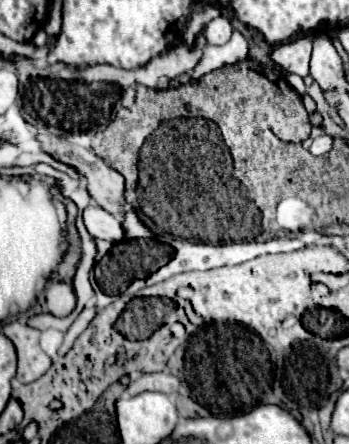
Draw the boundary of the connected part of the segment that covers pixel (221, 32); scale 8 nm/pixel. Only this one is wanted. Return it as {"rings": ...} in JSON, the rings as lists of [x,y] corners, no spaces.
{"rings":[[[224,16],[214,18],[206,26],[206,40],[208,40],[208,44],[214,44],[214,46],[226,44],[230,40],[230,36],[232,36],[232,24]]]}

